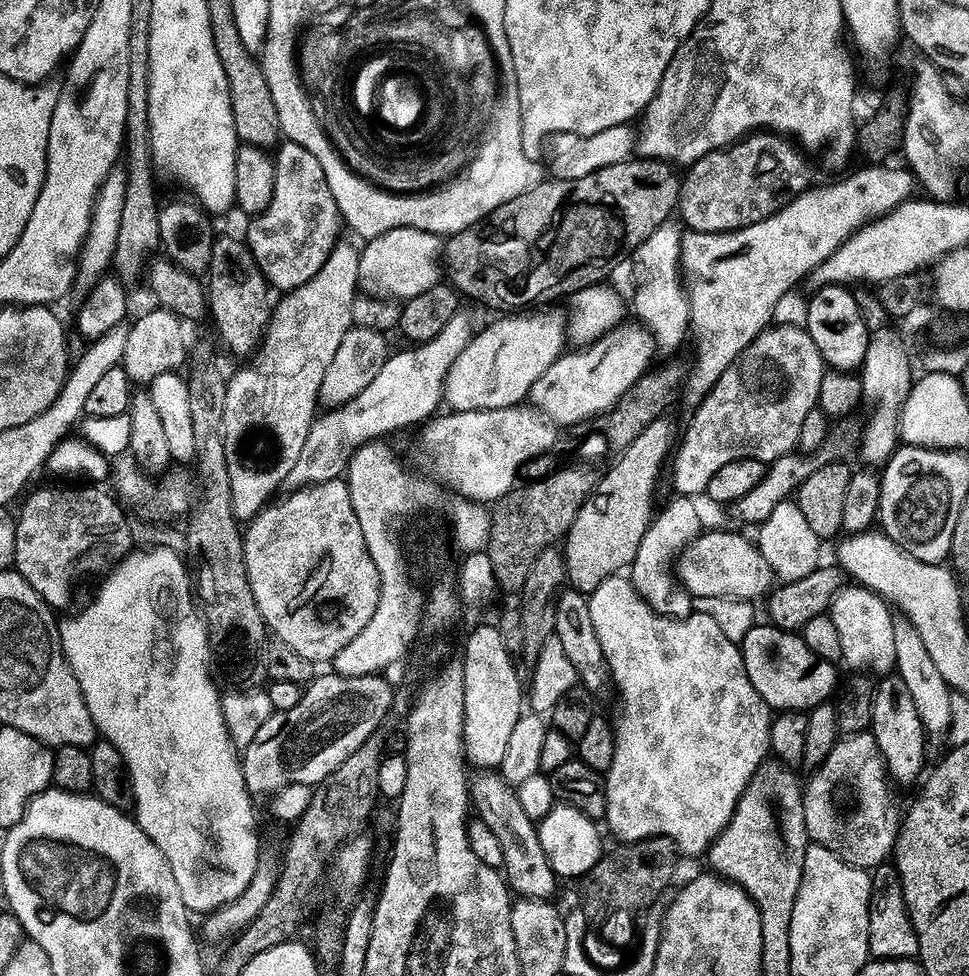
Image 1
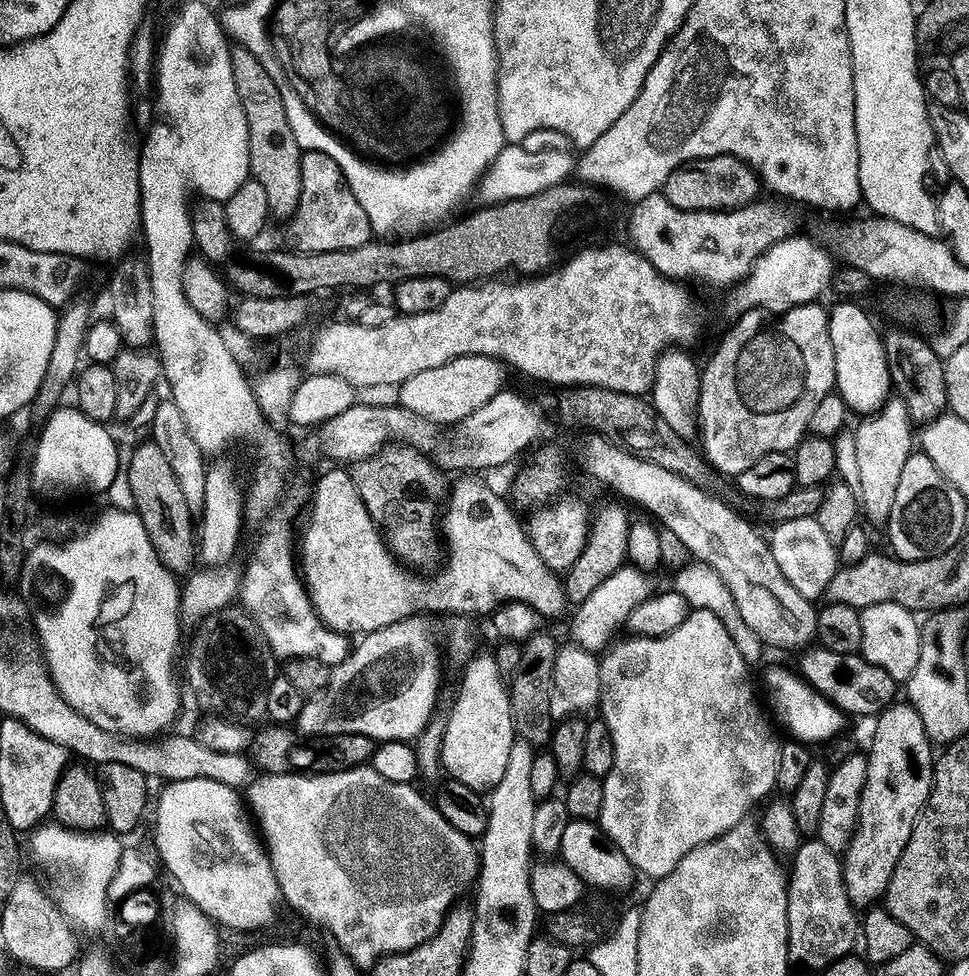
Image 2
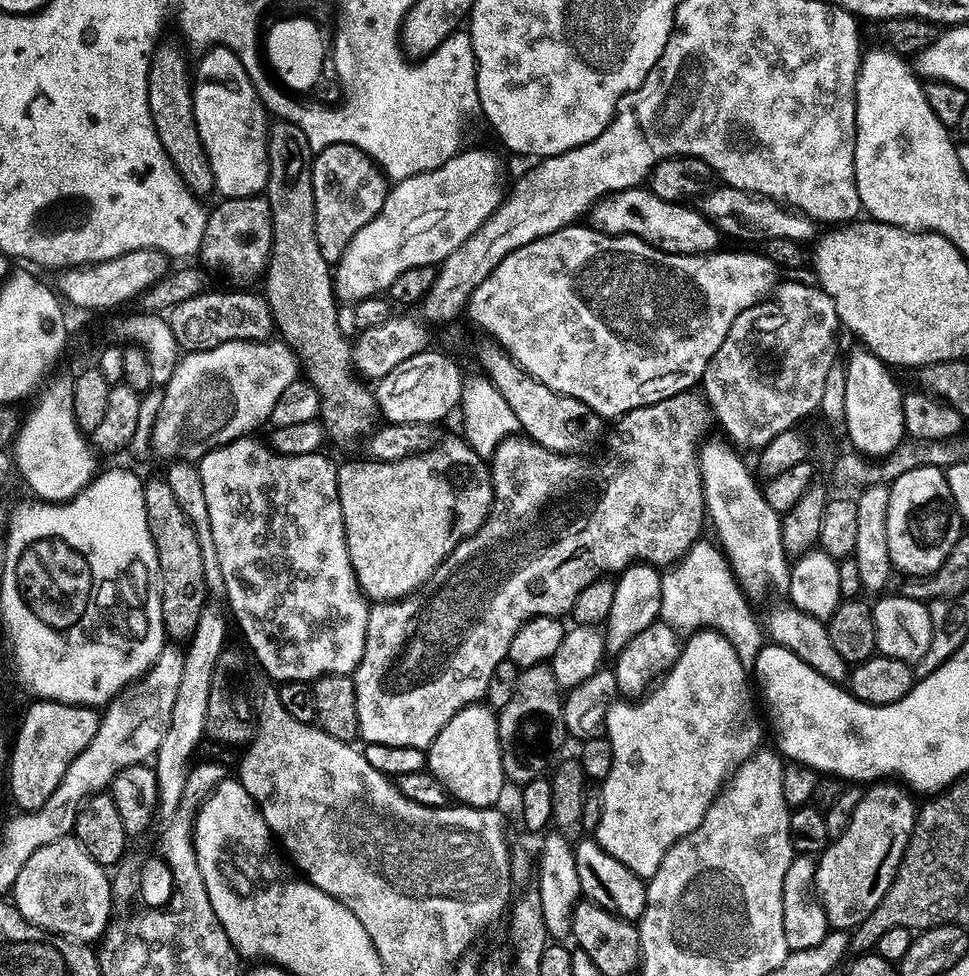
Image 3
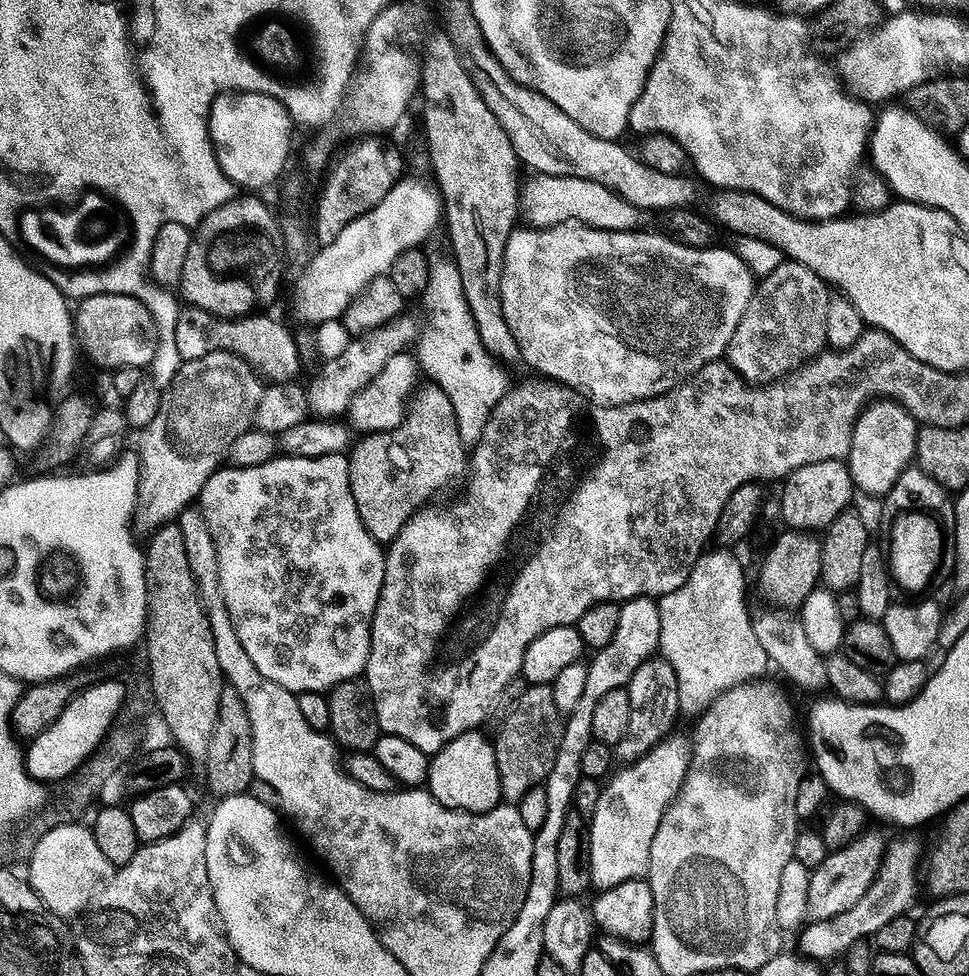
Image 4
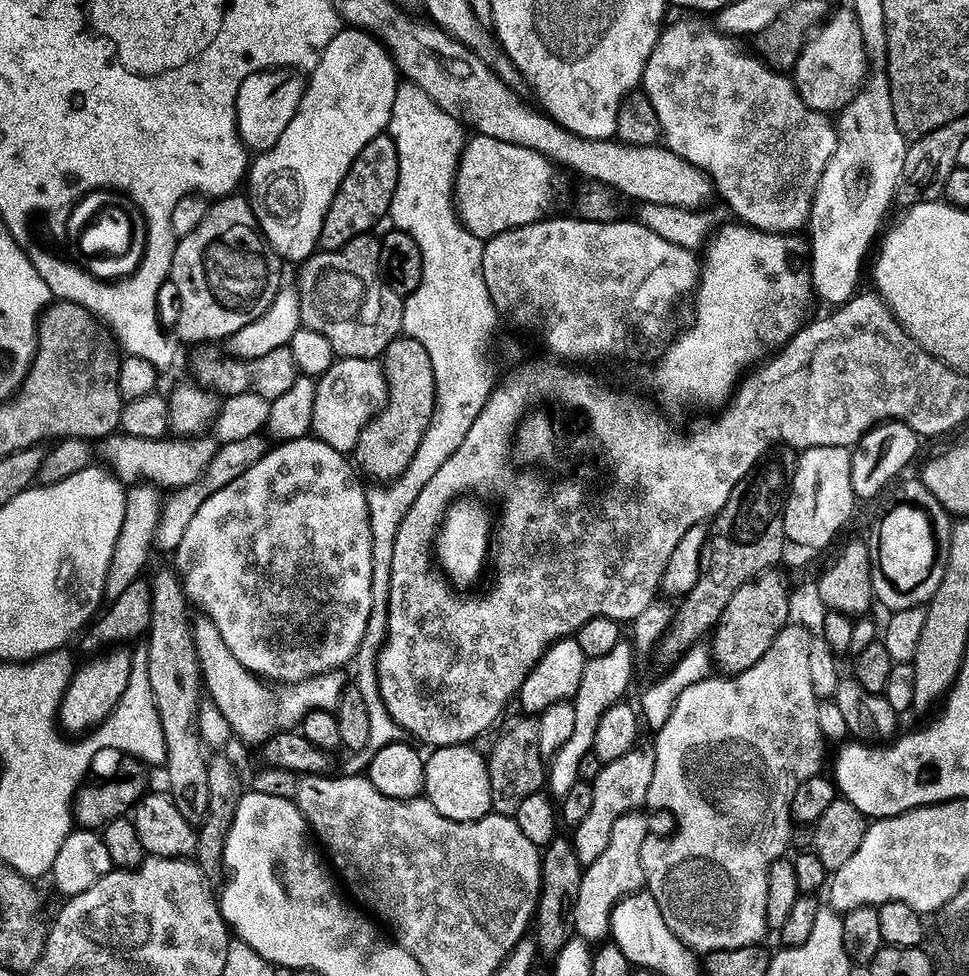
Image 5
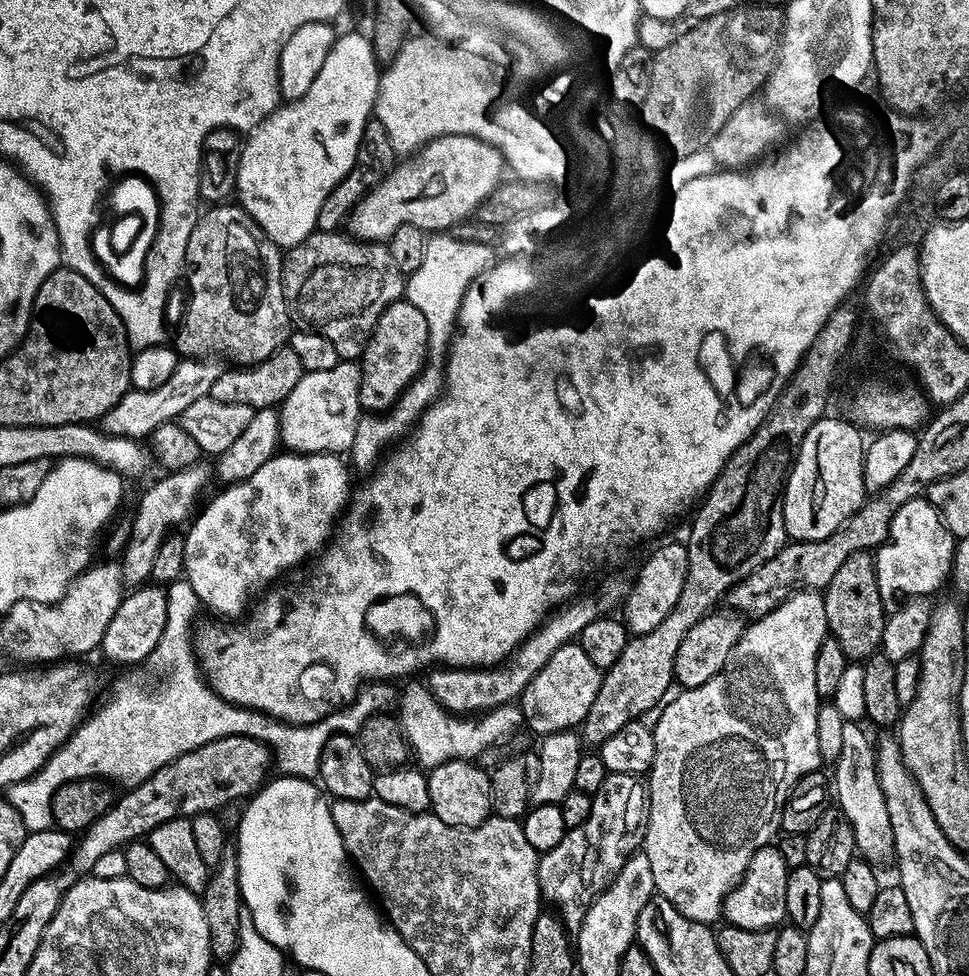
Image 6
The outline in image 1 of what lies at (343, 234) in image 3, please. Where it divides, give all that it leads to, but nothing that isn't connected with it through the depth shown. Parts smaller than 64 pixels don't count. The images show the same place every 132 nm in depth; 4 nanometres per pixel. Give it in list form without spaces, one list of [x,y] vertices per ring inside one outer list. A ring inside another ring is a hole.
[[[287,138],[281,139],[274,148],[274,194],[267,208],[251,217],[248,224],[246,243],[256,259],[256,267],[260,269],[264,279],[273,289],[281,288],[281,293],[288,293],[302,286],[314,274],[318,273],[332,248],[338,243],[336,231],[342,228],[340,211],[334,202],[334,194],[330,194],[330,186],[322,174],[322,166],[318,166],[318,158],[306,150],[306,146],[298,146],[298,142]]]

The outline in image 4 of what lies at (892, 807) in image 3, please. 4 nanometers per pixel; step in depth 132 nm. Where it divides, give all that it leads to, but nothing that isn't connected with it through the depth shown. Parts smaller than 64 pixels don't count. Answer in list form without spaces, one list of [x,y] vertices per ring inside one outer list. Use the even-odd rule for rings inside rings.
[[[861,831],[853,835],[847,843],[833,847],[828,857],[819,866],[811,869],[810,894],[806,902],[809,921],[832,919],[850,910],[874,882],[880,863],[884,861],[886,839],[884,840],[880,832],[868,831]]]

